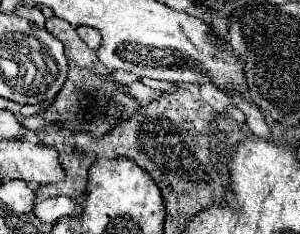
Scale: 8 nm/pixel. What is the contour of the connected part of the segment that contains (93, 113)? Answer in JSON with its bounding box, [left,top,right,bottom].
[21,17,141,137]

